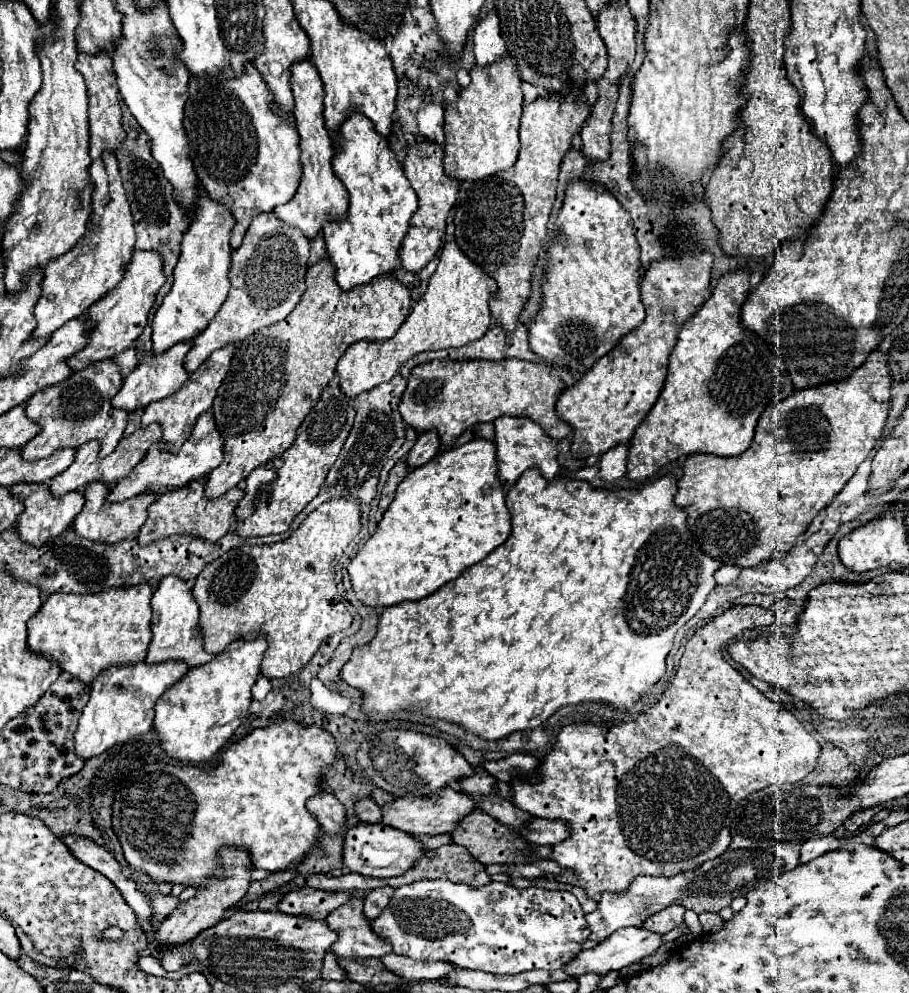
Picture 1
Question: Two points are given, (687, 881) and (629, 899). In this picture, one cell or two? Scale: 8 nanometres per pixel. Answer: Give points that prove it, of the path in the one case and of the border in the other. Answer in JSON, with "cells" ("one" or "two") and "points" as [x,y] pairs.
{"cells":"one","points":[[638,899]]}

